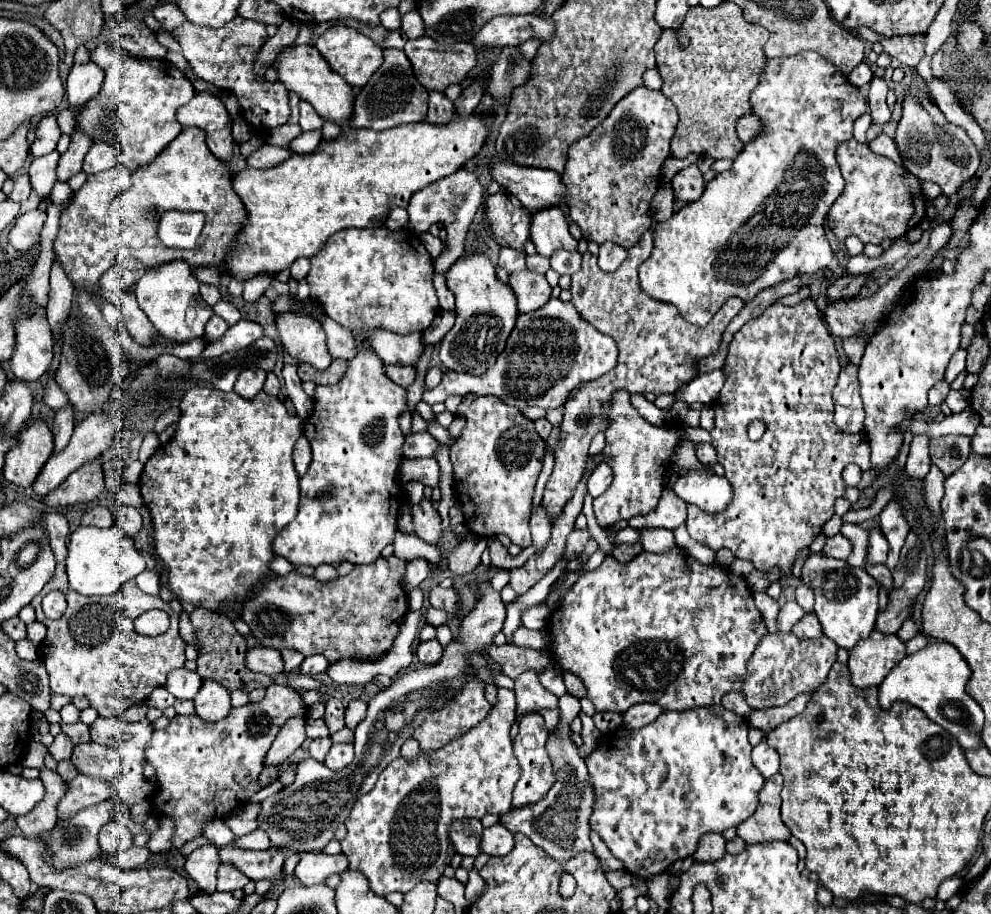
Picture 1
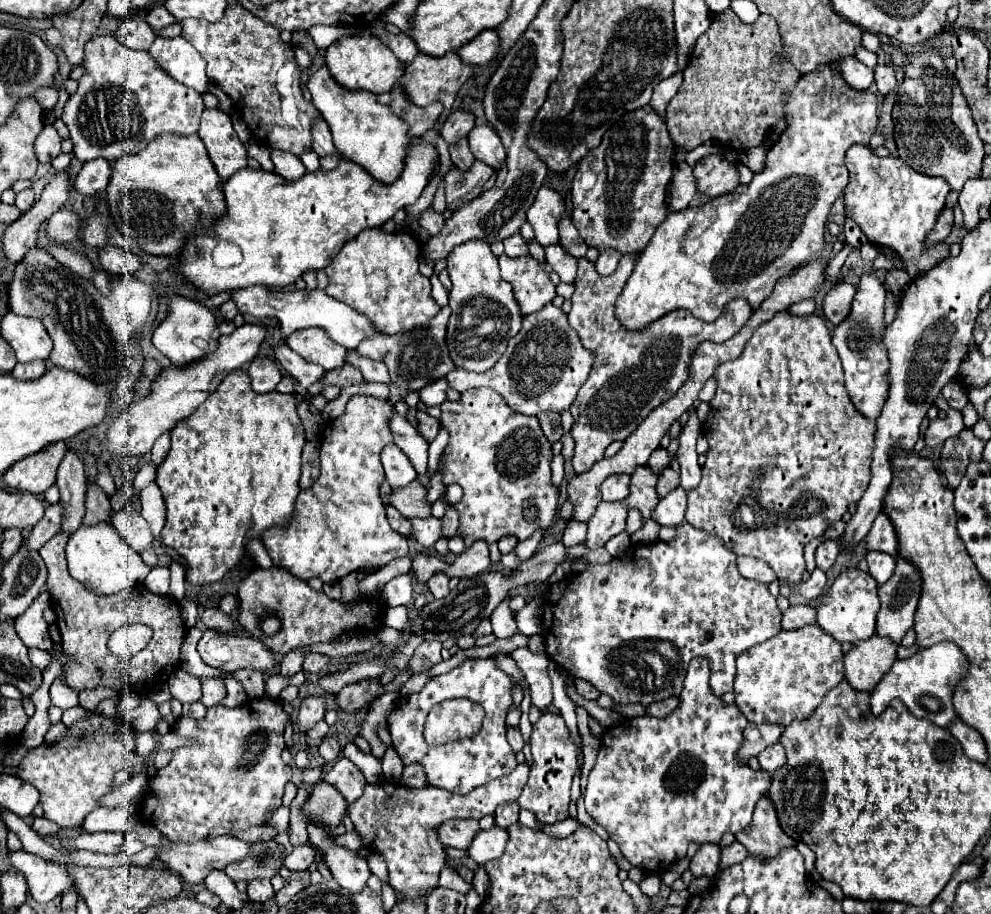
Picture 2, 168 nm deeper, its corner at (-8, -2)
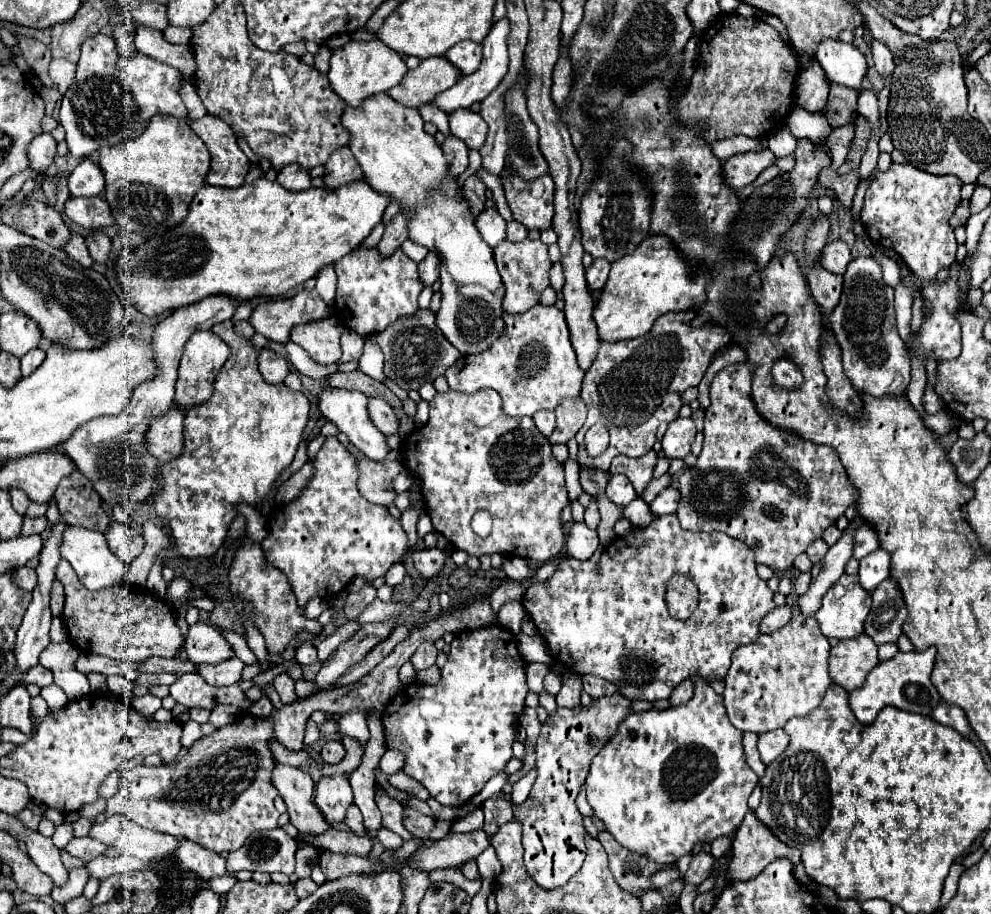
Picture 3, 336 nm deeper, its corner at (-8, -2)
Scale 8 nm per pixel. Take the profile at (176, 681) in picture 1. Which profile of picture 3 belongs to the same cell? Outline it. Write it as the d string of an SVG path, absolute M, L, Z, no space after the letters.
M185 673L171 685L171 697L185 707L201 707L213 709L215 705L231 704L239 710L248 709L253 703L237 685L229 687L209 687L203 683L199 673Z

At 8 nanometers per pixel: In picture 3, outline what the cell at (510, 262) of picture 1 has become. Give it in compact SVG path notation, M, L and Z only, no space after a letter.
M519 221L507 223L507 241L521 243L527 239L527 235L529 235L529 231L527 231L527 227L523 227L523 223L519 223Z

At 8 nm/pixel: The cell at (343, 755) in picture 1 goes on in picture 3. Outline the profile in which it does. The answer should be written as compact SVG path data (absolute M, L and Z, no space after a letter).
M345 773L321 777L315 785L315 803L329 823L345 819L347 807L353 805L353 789Z

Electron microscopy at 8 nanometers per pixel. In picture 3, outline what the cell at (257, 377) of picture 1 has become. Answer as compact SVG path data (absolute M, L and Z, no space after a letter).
M263 349L259 353L259 373L271 385L283 383L285 377L287 377L287 373L289 373L289 363L287 363L285 357L277 355L275 351Z

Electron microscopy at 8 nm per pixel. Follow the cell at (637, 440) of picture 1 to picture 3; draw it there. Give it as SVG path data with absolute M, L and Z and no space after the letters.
M575 523L567 535L567 553L575 559L589 559L595 549L599 547L599 535L595 529L587 527L585 523Z

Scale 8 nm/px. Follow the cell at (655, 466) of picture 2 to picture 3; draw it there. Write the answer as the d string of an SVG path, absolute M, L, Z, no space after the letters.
M649 451L643 457L631 459L625 455L617 455L611 463L611 473L623 473L629 477L629 481L633 483L635 491L641 495L641 491L649 485L649 481L653 479L653 469L655 469L655 461L657 461L657 453Z

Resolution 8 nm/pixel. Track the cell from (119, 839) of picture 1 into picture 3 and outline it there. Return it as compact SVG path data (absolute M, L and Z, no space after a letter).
M89 835L87 837L73 837L69 843L67 843L67 853L79 857L81 861L89 861L89 859L95 859L99 855L105 853L107 845L105 843L99 843L99 839L91 839Z

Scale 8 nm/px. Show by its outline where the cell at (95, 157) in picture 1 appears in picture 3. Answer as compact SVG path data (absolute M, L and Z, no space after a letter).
M83 159L69 175L69 191L73 197L97 197L105 189L105 175L99 163Z

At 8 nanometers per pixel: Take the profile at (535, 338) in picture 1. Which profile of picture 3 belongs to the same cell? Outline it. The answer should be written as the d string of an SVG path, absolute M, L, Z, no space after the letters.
M537 303L529 311L521 315L503 315L505 319L505 335L495 341L487 351L479 355L467 355L455 361L453 367L445 371L447 383L451 389L471 395L479 389L495 389L503 399L503 411L511 417L523 417L533 415L539 409L557 409L563 399L567 397L579 397L581 383L585 371L579 367L575 359L575 349L571 347L571 335L567 335L567 323L563 311L559 311L555 305L543 305Z

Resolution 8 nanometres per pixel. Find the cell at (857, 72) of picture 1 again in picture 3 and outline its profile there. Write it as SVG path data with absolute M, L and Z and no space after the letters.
M827 39L819 45L815 57L819 59L831 83L861 91L869 65L855 45Z

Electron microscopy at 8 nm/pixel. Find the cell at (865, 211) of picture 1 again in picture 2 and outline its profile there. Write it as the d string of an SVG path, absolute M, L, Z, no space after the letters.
M853 145L845 155L845 163L849 169L845 211L865 233L869 243L897 251L907 263L911 279L917 279L949 257L949 245L945 241L933 247L927 247L925 243L927 233L933 231L945 207L945 197L951 191L945 179L917 173L899 157L877 157L865 145Z

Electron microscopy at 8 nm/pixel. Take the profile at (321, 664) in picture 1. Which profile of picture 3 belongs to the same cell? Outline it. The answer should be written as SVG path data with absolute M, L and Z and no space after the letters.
M305 643L297 649L295 659L299 661L299 665L313 665L313 663L317 663L317 649L313 645Z

